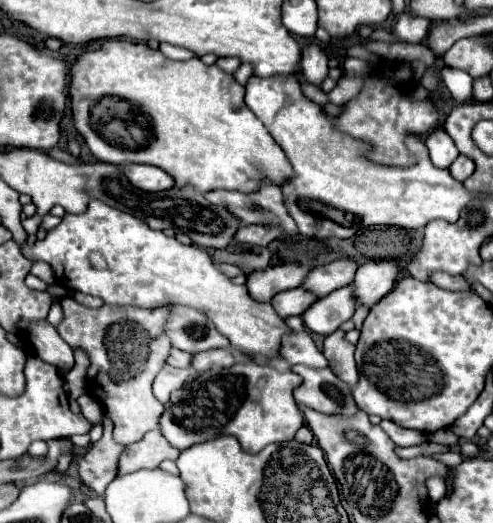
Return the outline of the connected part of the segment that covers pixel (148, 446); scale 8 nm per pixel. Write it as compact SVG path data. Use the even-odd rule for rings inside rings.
M150 431L144 435L142 441L132 443L124 449L120 457L118 475L134 473L138 469L154 469L164 459L178 459L178 455L180 455L180 449L174 449L166 441L166 437L162 437L160 431Z

